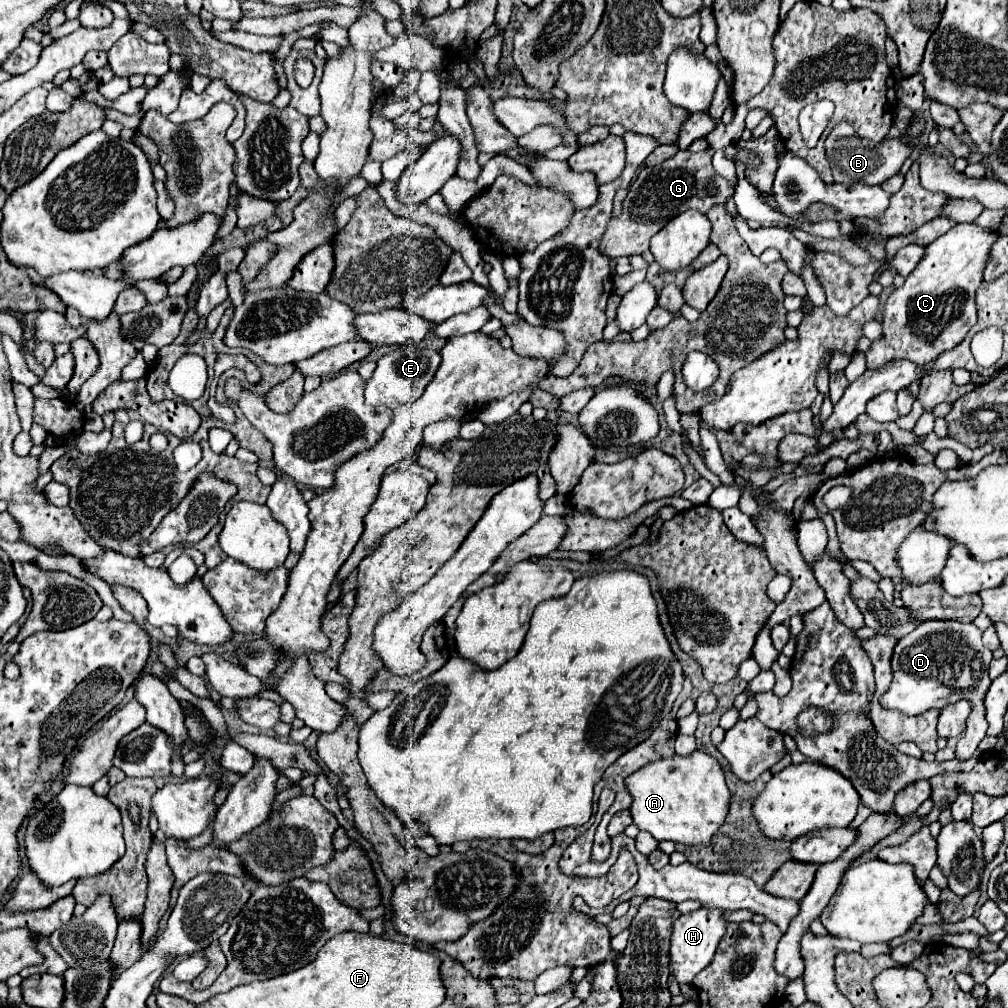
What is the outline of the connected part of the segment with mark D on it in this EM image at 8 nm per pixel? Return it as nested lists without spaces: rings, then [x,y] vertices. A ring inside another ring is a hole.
[[[928,620],[918,624],[908,636],[898,640],[892,656],[894,682],[882,696],[884,708],[894,708],[904,714],[922,714],[938,706],[938,698],[966,698],[972,704],[968,716],[968,732],[956,746],[956,758],[968,760],[980,740],[986,736],[988,722],[984,716],[984,696],[990,688],[988,668],[992,652],[982,644],[982,630],[974,624],[956,620]]]

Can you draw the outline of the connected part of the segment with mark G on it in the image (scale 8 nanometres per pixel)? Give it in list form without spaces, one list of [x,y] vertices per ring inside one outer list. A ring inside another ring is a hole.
[[[684,150],[654,168],[640,166],[640,170],[634,176],[634,180],[628,188],[628,194],[622,202],[620,216],[610,218],[610,224],[604,232],[604,240],[600,244],[600,252],[604,252],[608,258],[642,254],[644,250],[648,250],[650,238],[656,232],[660,232],[678,214],[690,210],[690,208],[706,214],[716,204],[728,204],[730,196],[734,196],[738,178],[734,184],[730,184],[724,176],[716,174],[712,168],[712,154],[714,154],[712,150],[704,150],[698,154]],[[708,180],[716,182],[716,186],[718,186],[716,196],[708,196],[704,192],[704,186]]]

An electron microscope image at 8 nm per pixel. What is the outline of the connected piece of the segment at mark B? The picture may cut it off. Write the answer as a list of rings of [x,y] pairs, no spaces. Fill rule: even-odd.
[[[848,120],[838,122],[830,130],[830,134],[824,142],[824,148],[826,148],[826,158],[828,158],[832,174],[834,174],[834,182],[840,182],[840,184],[884,184],[888,178],[892,178],[900,170],[902,162],[912,152],[912,146],[902,144],[900,138],[880,142],[880,144],[866,142],[866,140],[858,138],[852,124],[848,124]]]

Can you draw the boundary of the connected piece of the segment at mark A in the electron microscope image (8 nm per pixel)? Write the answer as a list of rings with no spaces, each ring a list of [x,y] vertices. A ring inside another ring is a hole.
[[[692,752],[692,756],[662,758],[628,776],[626,788],[632,796],[630,814],[638,830],[650,832],[658,842],[672,840],[688,846],[710,844],[714,832],[728,816],[730,790],[724,780],[720,764],[706,752]]]

